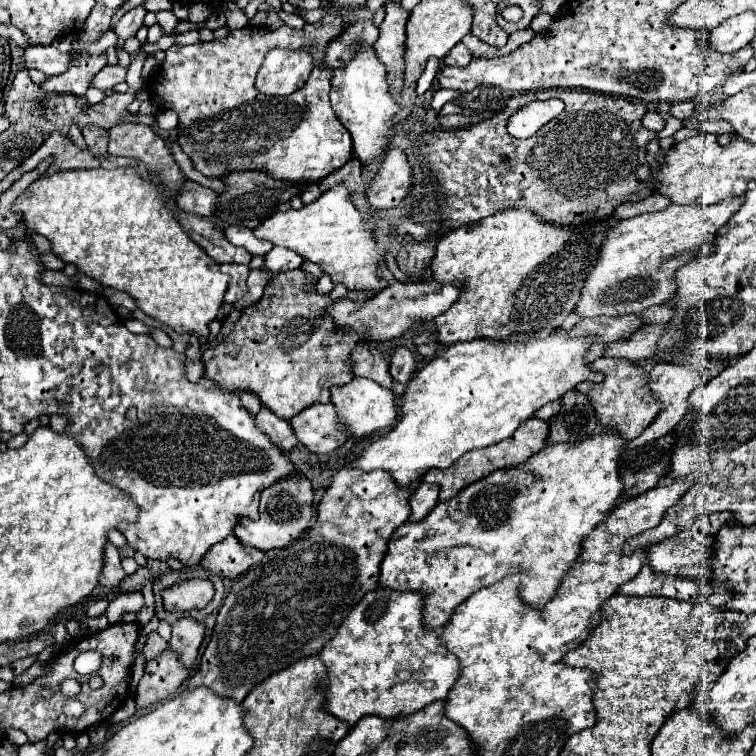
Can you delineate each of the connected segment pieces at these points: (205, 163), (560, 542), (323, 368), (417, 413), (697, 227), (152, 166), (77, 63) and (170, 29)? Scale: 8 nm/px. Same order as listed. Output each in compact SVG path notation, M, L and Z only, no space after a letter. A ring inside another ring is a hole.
M326 14L322 20L314 24L304 24L304 28L294 30L282 26L278 30L266 30L256 26L244 26L242 30L232 30L226 38L192 46L172 46L166 52L160 70L148 80L148 92L154 102L166 110L174 110L178 114L176 140L184 154L190 158L192 166L208 178L226 176L232 170L260 170L276 176L276 180L284 180L290 184L296 182L320 182L334 170L342 168L348 160L354 158L350 132L340 124L330 106L330 80L332 72L322 68L322 56L330 40L334 40L342 32L342 18L334 14ZM312 44L312 54L318 60L312 76L304 88L300 88L290 98L270 98L262 96L254 88L254 78L262 65L264 57L270 48L276 46L304 46Z
M606 430L580 444L548 444L528 462L514 468L496 470L490 476L466 486L452 500L436 504L424 522L406 522L392 534L388 552L382 560L380 584L392 590L416 590L426 594L422 610L422 624L426 630L442 628L454 608L468 596L484 586L500 582L510 574L526 574L526 580L522 580L520 586L520 596L524 604L542 608L554 596L572 566L572 560L578 558L584 536L588 536L588 532L592 532L596 524L602 522L604 516L616 506L622 494L618 456L624 444L626 442L622 438L610 436Z
M290 270L284 274L272 276L268 280L262 300L256 306L250 306L242 312L240 320L236 322L230 336L224 338L224 342L212 350L206 350L204 360L204 378L212 380L216 386L222 388L222 392L252 392L260 398L260 404L270 408L276 416L282 420L290 420L304 408L318 404L318 402L330 402L330 388L342 386L352 380L350 372L350 350L360 342L356 334L340 332L336 330L332 318L322 318L324 310L328 308L330 298L328 294L318 294L314 290L304 292L302 290L304 274L302 270ZM300 334L308 334L308 338L300 344Z
M562 332L550 334L546 340L528 340L528 342L496 342L496 340L472 340L472 342L458 342L440 350L438 356L426 362L416 376L408 382L406 392L402 396L400 412L402 418L394 424L390 432L372 442L366 450L362 450L350 466L360 468L364 472L372 470L388 470L394 476L398 486L410 486L418 478L422 478L428 470L446 470L450 468L462 454L474 448L492 446L508 436L532 414L548 402L562 398L568 390L576 388L580 382L600 382L602 374L592 372L584 362L584 354L590 346L592 338L568 338Z
M732 198L728 204L714 206L678 206L670 204L662 212L634 216L616 222L600 248L600 260L584 282L574 314L580 318L596 316L626 316L640 314L650 306L658 306L676 292L674 272L696 258L702 250L710 250L716 232L738 212L742 198Z
M124 122L124 124L116 124L108 130L108 152L112 156L130 156L138 162L142 162L148 172L156 174L158 180L162 182L162 186L166 186L168 190L174 190L174 188L182 188L182 184L186 182L186 176L184 172L178 168L178 164L174 162L172 154L170 154L170 148L166 146L166 142L150 128L150 126L144 126L144 124L130 124L130 122Z
M74 50L74 60L72 60L72 68L68 68L68 72L60 74L60 76L52 76L48 78L42 88L46 88L48 92L72 92L78 96L86 94L86 88L90 86L90 80L96 72L100 72L106 66L106 56L88 56L86 52L78 52Z
M159 11L156 13L157 23L161 26L164 33L172 34L178 25L178 18L171 11Z

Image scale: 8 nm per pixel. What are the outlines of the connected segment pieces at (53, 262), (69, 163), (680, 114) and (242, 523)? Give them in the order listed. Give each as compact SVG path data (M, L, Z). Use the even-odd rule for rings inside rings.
M40 254L40 262L44 264L46 270L62 270L64 262L60 258L56 258L54 254Z
M52 134L36 152L36 164L32 168L36 168L42 160L46 158L54 158L54 162L48 168L48 174L54 172L62 172L62 170L80 170L80 168L96 168L100 166L100 162L86 150L78 150L70 138L60 136L60 134Z
M678 102L678 104L672 104L672 108L670 108L670 114L676 116L678 120L690 118L692 112L694 112L694 102Z
M304 474L290 476L264 488L260 498L260 518L258 520L240 518L236 522L234 534L238 536L240 542L254 546L262 552L268 552L274 548L284 548L290 542L298 540L300 534L308 528L310 518L312 518L312 484Z

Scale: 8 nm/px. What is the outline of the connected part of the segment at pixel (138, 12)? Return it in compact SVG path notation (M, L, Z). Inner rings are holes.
M138 6L138 8L134 8L134 10L128 10L128 12L118 20L118 24L114 26L114 32L116 32L116 36L118 36L118 42L116 42L116 48L118 48L118 50L124 48L124 42L126 42L128 38L134 38L134 36L136 36L136 32L138 32L140 26L142 26L144 16L146 16L146 10L144 10L142 6Z

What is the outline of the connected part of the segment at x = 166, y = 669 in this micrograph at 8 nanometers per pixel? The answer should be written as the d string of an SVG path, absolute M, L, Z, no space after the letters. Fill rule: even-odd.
M164 650L160 658L148 662L146 672L138 684L138 692L136 692L138 710L148 708L176 694L186 678L188 678L188 670L180 664L176 654Z

